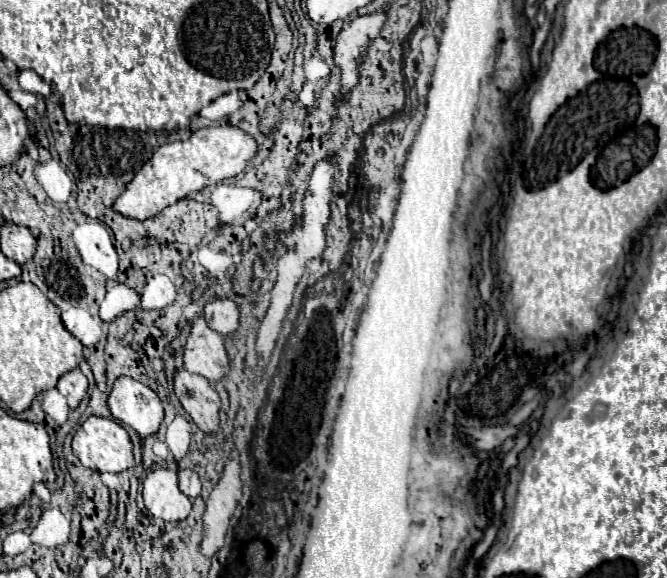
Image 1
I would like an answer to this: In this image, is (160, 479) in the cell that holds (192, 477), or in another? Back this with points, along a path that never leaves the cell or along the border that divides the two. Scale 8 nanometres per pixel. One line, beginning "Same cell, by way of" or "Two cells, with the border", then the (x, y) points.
Two cells, with the border (177, 471), (178, 486), (180, 492), (188, 496), (188, 498), (191, 498), (192, 501)

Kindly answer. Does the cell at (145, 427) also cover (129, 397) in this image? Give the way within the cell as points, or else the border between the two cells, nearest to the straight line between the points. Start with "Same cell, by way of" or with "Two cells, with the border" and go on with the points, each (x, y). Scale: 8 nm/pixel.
Same cell, by way of (132, 412)

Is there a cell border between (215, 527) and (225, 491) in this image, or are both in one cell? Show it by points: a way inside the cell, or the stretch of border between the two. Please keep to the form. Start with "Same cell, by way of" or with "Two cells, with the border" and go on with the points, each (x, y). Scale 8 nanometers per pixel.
Same cell, by way of (218, 510)

